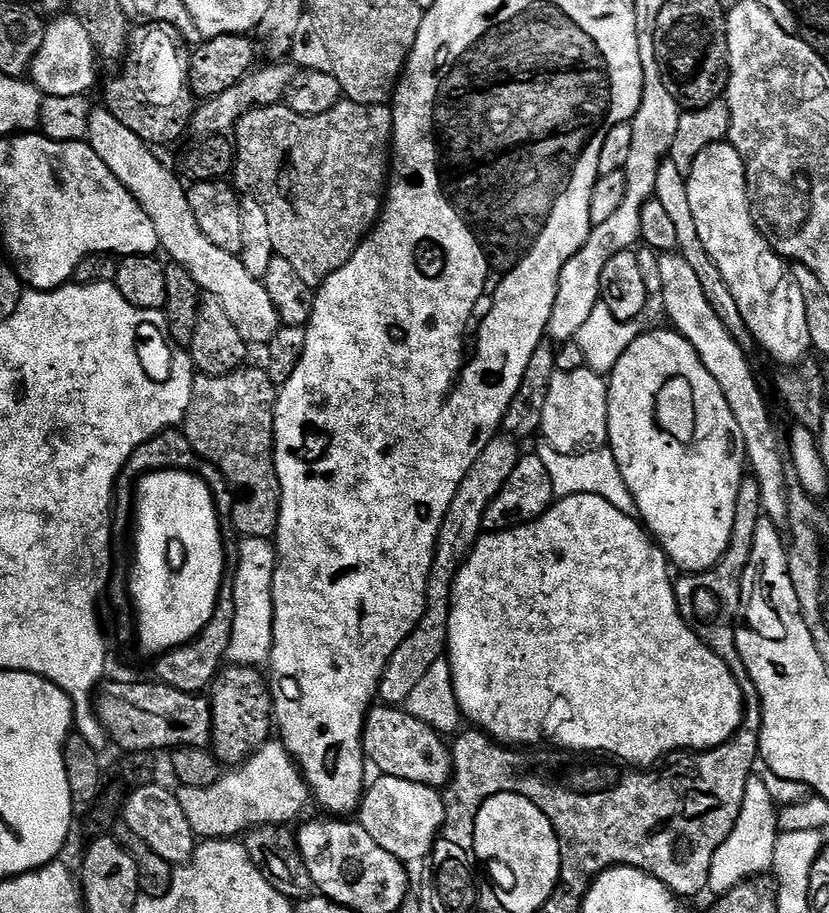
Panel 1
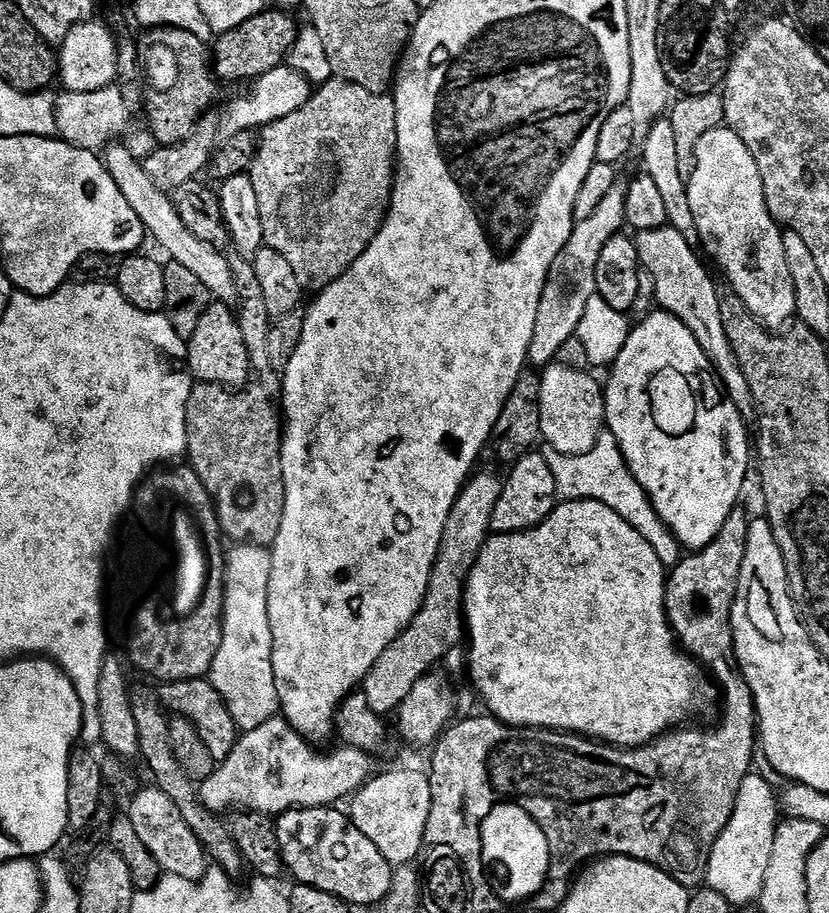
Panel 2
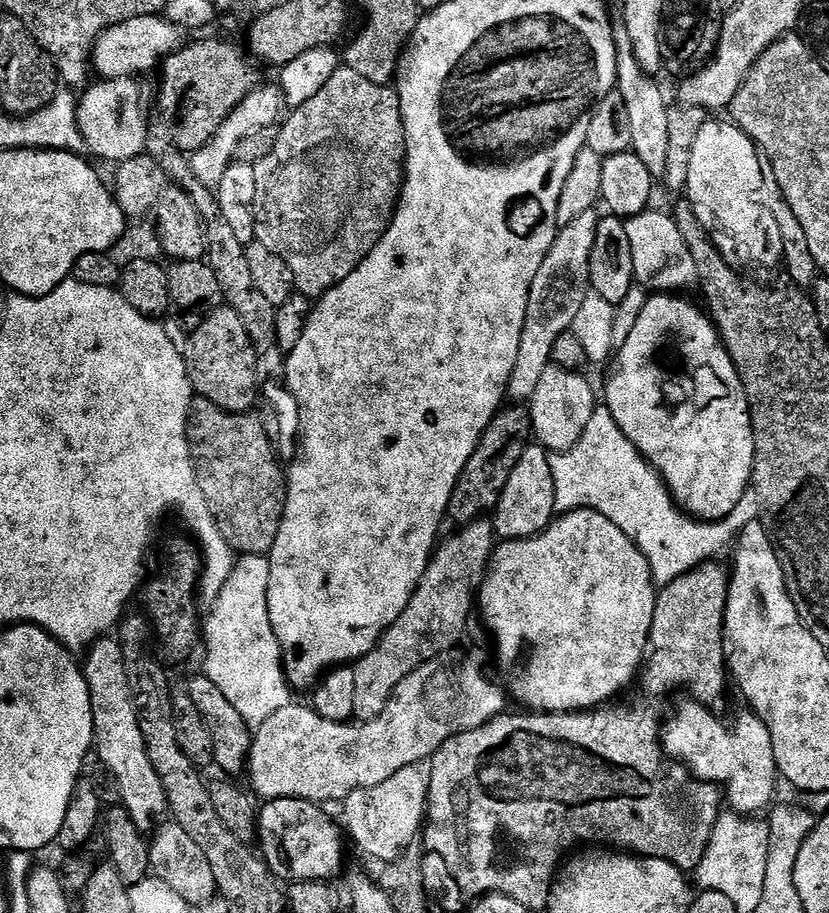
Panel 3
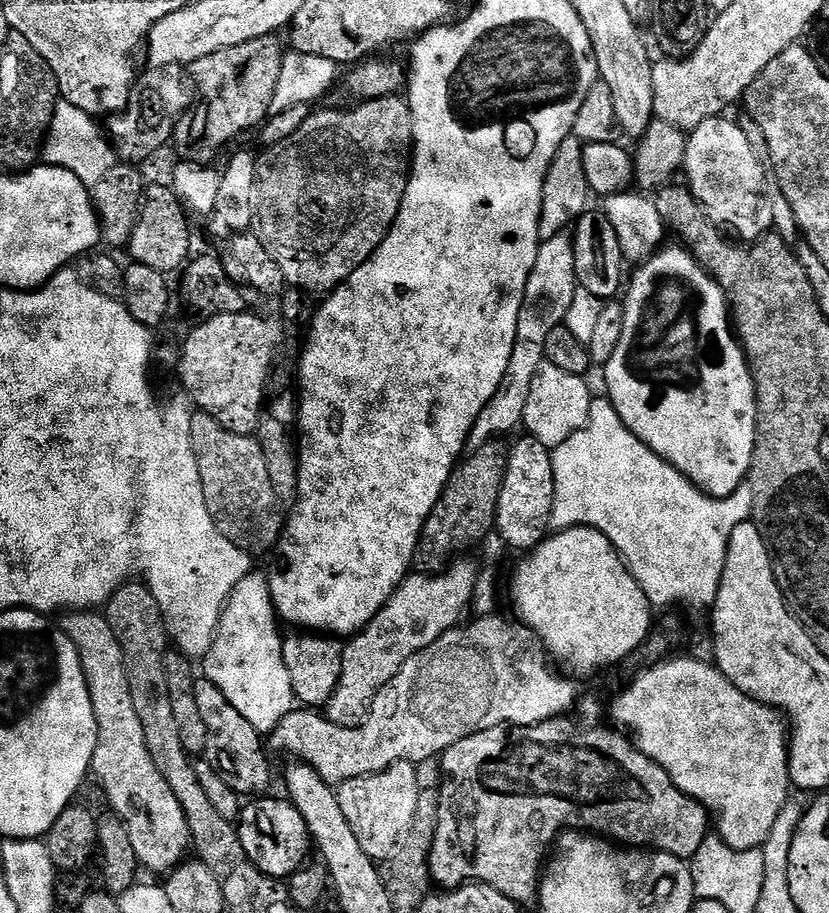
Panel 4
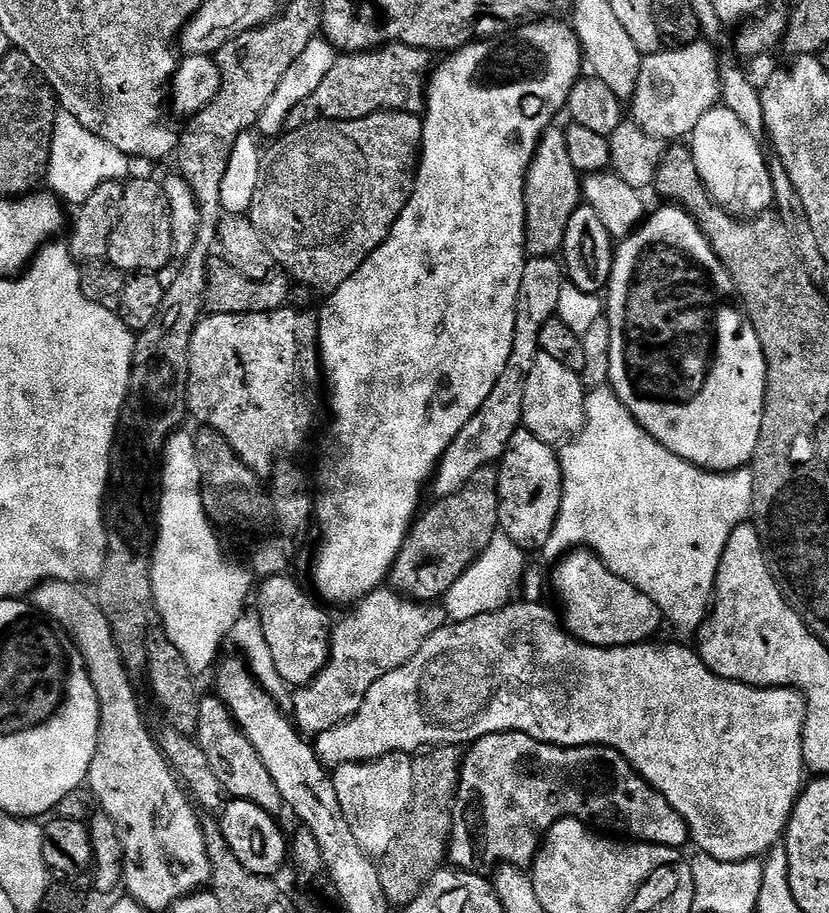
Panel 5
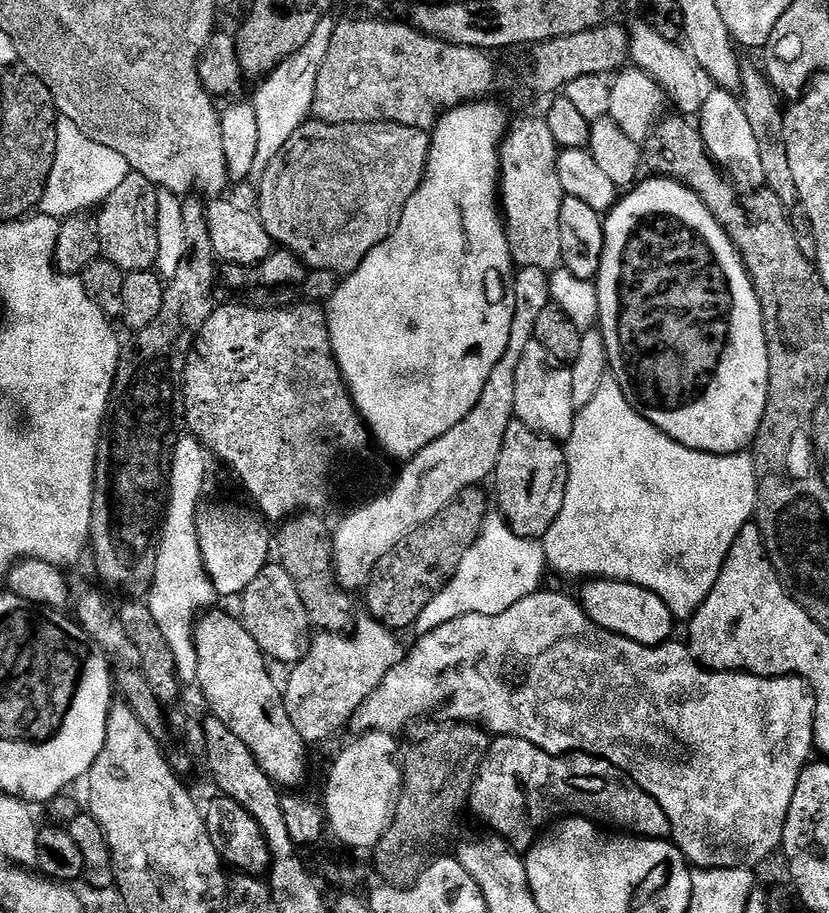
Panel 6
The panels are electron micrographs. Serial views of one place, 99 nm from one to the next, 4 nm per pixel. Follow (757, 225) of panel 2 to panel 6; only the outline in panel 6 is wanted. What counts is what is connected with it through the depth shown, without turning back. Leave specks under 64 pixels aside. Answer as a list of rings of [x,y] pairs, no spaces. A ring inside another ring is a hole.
[[[714,90],[702,106],[698,127],[708,153],[737,185],[749,184],[749,189],[756,190],[764,184],[758,141],[754,139],[754,130],[750,127],[750,121],[746,119],[744,107],[733,93]]]

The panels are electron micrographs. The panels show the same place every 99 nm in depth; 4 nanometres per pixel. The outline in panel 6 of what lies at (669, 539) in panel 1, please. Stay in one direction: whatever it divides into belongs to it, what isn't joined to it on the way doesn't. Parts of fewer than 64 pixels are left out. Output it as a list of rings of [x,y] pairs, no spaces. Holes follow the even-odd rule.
[[[663,178],[641,179],[631,190],[625,191],[612,207],[611,212],[603,217],[604,245],[602,246],[602,266],[598,270],[594,281],[598,290],[598,310],[600,318],[598,330],[604,336],[608,351],[608,367],[611,375],[615,376],[618,386],[622,386],[622,394],[658,430],[662,430],[674,442],[686,446],[690,450],[709,452],[715,456],[734,456],[751,449],[756,443],[758,426],[762,422],[762,414],[766,410],[768,397],[768,383],[770,382],[770,358],[768,357],[768,343],[764,333],[764,319],[762,306],[758,302],[756,287],[744,268],[744,259],[734,246],[726,230],[706,210],[706,202],[694,194],[686,186],[676,180]]]

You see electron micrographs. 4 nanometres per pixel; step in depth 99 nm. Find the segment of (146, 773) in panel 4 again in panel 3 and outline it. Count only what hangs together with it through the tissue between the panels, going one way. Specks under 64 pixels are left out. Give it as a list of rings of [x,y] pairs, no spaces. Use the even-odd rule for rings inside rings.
[[[101,638],[87,649],[86,655],[88,657],[82,660],[82,671],[90,690],[95,755],[100,755],[101,762],[116,779],[116,788],[120,791],[119,803],[128,811],[130,818],[134,818],[134,826],[138,826],[142,833],[151,833],[161,819],[159,816],[168,812],[168,803],[166,790],[162,790],[162,781],[154,771],[154,766],[150,766],[146,742],[142,742],[142,729],[138,726],[130,681],[126,678],[124,647],[119,639]]]

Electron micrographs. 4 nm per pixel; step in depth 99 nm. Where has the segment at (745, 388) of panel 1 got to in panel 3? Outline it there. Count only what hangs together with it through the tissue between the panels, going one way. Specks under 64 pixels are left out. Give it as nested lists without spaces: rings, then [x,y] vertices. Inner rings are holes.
[[[649,210],[624,220],[626,239],[630,242],[630,258],[634,260],[635,283],[652,294],[680,294],[683,288],[695,289],[698,270],[690,259],[690,250],[678,231],[676,221],[667,211]]]

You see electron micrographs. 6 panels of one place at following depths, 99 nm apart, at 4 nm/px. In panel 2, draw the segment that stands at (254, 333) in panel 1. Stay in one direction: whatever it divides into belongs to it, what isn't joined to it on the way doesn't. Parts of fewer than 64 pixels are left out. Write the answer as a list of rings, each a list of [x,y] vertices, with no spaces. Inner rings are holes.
[[[113,142],[103,149],[102,159],[114,182],[118,182],[118,190],[122,190],[122,198],[130,202],[134,214],[138,214],[138,218],[144,223],[147,235],[151,239],[153,236],[160,243],[161,250],[168,255],[167,259],[178,266],[186,266],[186,270],[191,270],[217,301],[235,301],[237,299],[235,280],[229,257],[221,249],[212,248],[206,242],[194,238],[194,234],[186,230],[186,222],[182,222],[171,195],[162,191],[154,182],[150,182],[150,176],[146,174],[138,156],[136,160],[135,154],[124,145],[124,142]]]

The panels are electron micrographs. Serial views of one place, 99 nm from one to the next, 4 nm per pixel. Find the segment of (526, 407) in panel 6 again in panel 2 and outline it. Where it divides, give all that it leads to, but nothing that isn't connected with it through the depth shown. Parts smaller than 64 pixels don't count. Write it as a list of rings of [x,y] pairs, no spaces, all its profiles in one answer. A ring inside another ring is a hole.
[[[555,362],[539,373],[540,435],[547,447],[563,456],[581,456],[594,450],[594,442],[605,431],[604,389],[592,375],[591,371],[570,370]]]

